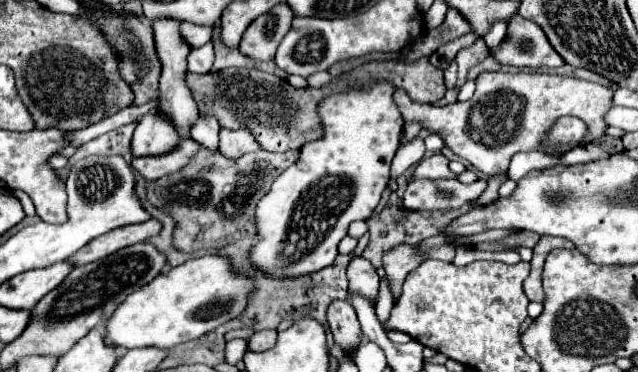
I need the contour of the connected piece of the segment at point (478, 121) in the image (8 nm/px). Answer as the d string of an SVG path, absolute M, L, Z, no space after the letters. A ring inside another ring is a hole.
M491 71L477 79L475 95L469 101L455 101L443 107L421 105L411 101L403 89L393 93L393 101L397 103L405 123L419 123L421 129L439 135L457 157L465 159L477 171L495 175L507 171L515 153L539 149L545 131L563 115L583 119L589 129L589 141L603 137L607 129L605 113L611 109L611 95L613 89L575 77Z

